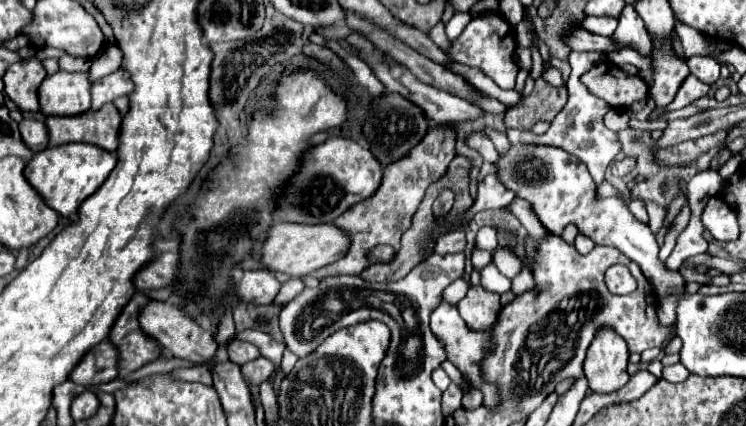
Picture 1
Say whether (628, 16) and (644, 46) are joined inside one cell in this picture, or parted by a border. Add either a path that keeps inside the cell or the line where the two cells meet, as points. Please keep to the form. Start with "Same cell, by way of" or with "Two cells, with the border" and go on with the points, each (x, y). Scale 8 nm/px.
Same cell, by way of (633, 31)

